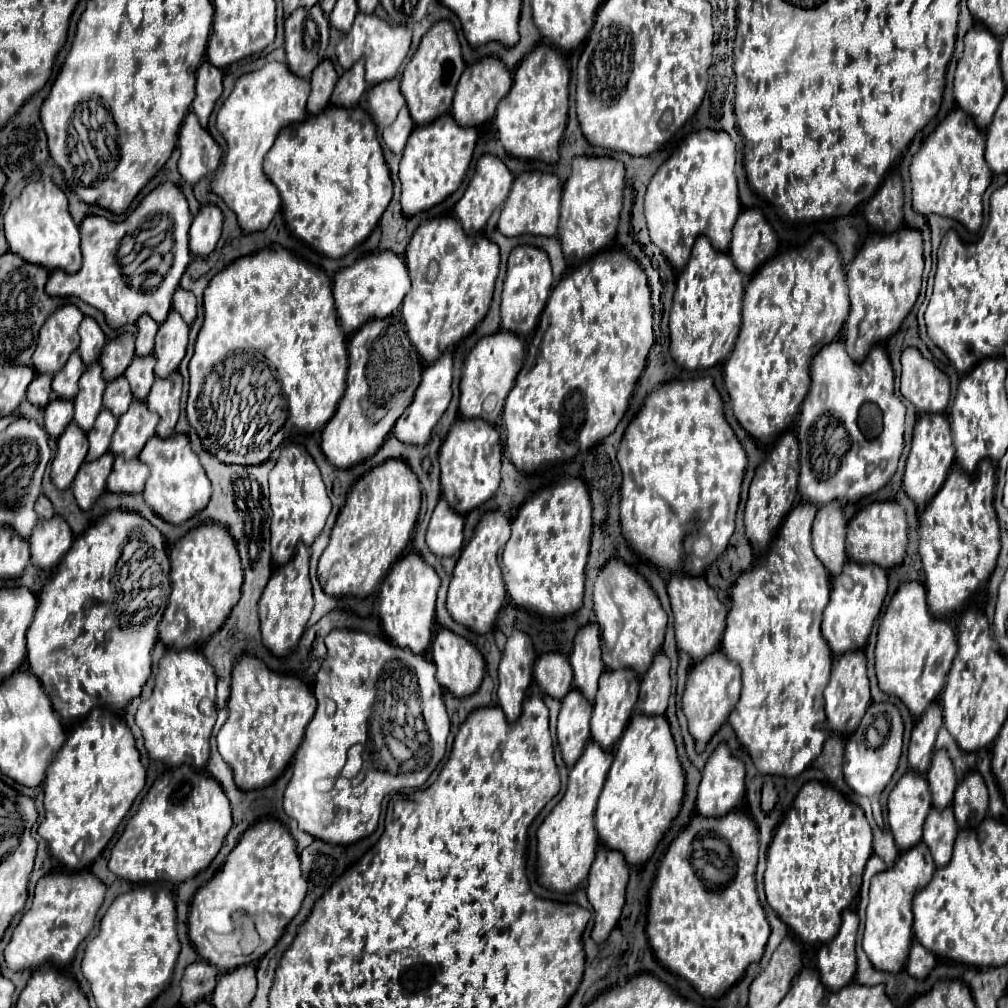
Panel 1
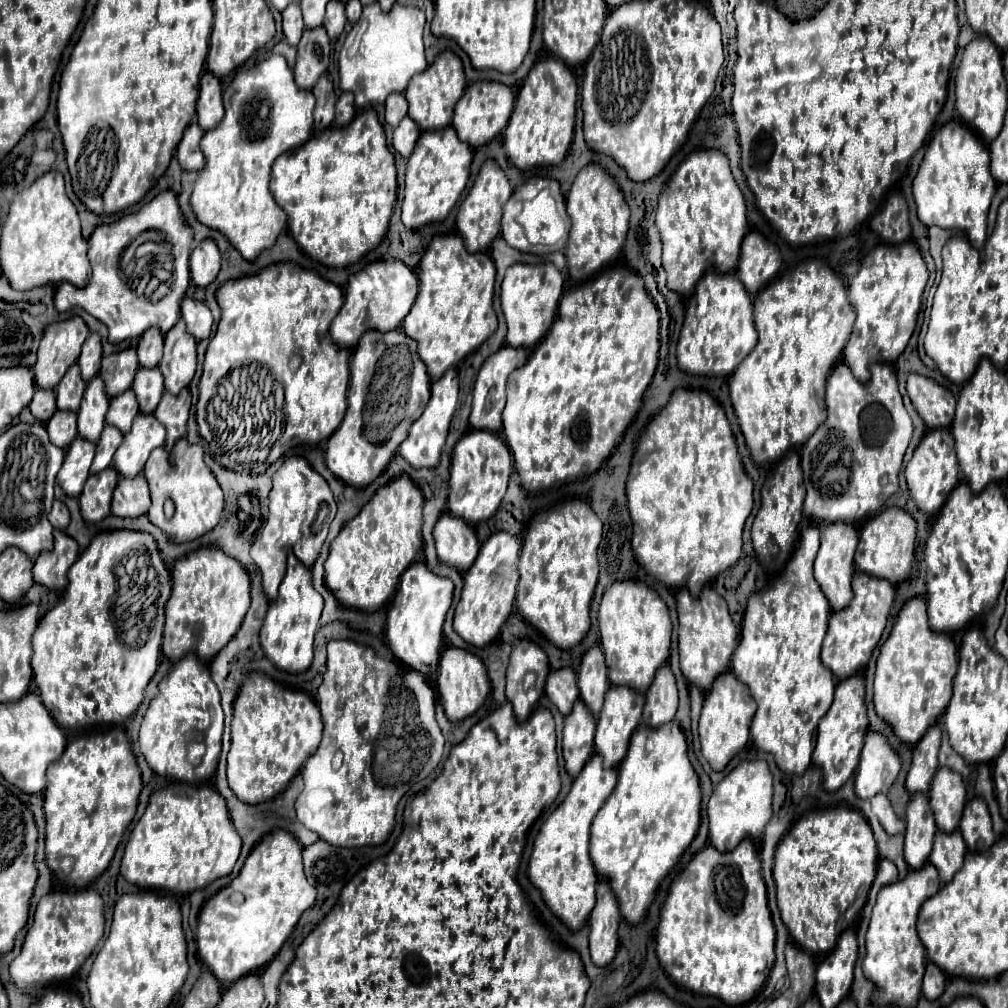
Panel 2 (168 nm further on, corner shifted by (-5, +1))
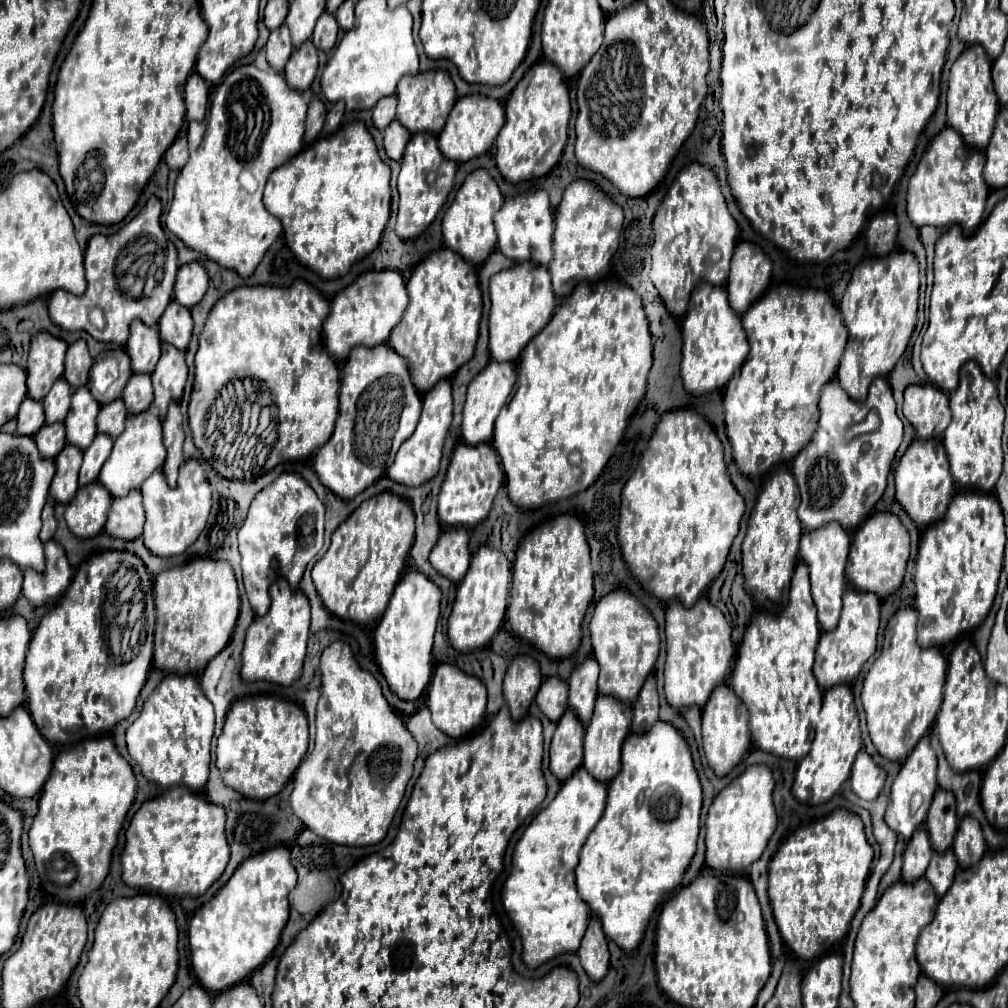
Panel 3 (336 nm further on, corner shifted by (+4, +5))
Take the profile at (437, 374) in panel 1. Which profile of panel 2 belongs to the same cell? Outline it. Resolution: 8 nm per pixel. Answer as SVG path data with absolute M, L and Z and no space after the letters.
M449 369L439 381L433 381L431 385L431 401L425 409L425 413L415 421L415 425L409 431L409 437L399 445L399 455L415 469L427 467L435 469L441 461L441 451L447 441L449 425L457 409L457 399L459 399L459 383L457 383L457 371Z

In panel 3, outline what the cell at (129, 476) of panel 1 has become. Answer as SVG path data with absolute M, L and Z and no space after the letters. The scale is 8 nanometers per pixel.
M130 489L128 495L114 497L104 531L114 537L134 539L142 535L142 527L144 527L142 493L138 489Z

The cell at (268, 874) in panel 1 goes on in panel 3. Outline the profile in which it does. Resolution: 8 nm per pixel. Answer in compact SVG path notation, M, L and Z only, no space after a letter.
M284 845L266 849L238 865L230 881L202 905L188 927L192 969L208 991L230 989L266 963L288 921L288 895L296 887L290 851Z

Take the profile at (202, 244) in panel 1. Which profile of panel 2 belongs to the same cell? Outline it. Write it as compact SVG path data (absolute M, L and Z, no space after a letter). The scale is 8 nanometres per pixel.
M201 241L191 253L191 283L197 289L209 287L221 269L219 249L213 241Z

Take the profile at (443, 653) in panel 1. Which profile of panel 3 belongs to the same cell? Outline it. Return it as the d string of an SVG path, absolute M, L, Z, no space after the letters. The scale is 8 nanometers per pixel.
M440 663L432 675L428 689L428 709L432 711L434 725L450 737L470 735L480 727L486 715L486 687L478 677L460 671L456 665Z

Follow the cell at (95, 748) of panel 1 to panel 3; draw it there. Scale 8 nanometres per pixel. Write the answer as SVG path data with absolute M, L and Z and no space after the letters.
M88 737L56 755L30 827L36 871L50 895L60 901L80 903L100 887L108 875L112 849L134 795L136 779L132 767L116 751L110 737Z

